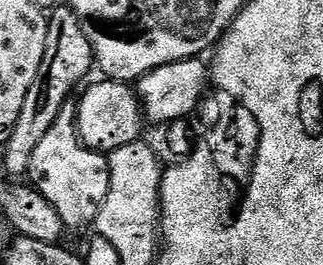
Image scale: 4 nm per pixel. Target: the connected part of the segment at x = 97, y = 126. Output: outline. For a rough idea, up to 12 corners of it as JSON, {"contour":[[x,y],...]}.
{"contour":[[98,80],[75,106],[79,140],[109,156],[144,137],[139,95]]}

